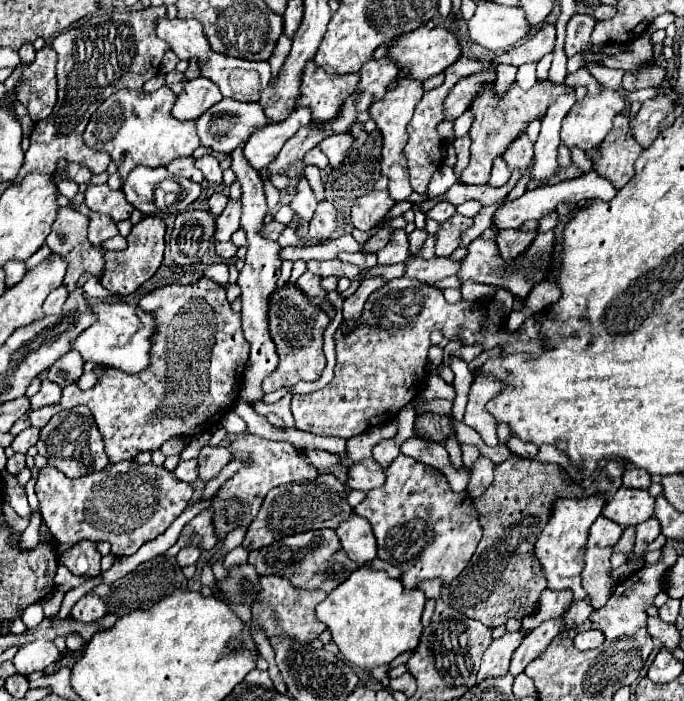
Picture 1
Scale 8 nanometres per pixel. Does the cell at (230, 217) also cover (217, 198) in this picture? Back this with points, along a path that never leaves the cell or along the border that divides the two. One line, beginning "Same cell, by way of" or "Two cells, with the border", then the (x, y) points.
Two cells, with the border (215, 217), (218, 217), (218, 215), (222, 214), (222, 211), (224, 211), (224, 209), (226, 208), (229, 199)

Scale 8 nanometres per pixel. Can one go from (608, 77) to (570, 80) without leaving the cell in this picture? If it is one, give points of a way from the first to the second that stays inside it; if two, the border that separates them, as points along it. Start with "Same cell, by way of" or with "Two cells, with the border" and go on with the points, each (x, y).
Two cells, with the border (585, 66), (588, 72), (600, 83), (600, 85)

